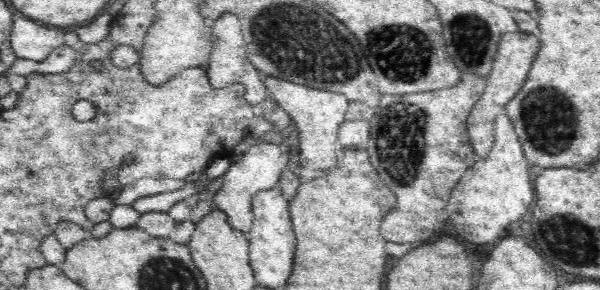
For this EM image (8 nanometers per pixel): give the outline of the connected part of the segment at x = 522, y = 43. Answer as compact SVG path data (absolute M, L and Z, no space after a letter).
M517 31L512 33L505 33L498 44L498 51L493 61L493 68L491 74L486 77L486 88L483 95L474 104L473 110L467 119L467 129L470 144L475 148L481 158L485 158L493 148L494 126L495 119L501 114L506 114L505 105L513 100L513 96L517 95L523 85L526 83L527 74L531 69L531 64L535 60L535 54L539 50L539 40L537 36L525 31Z

